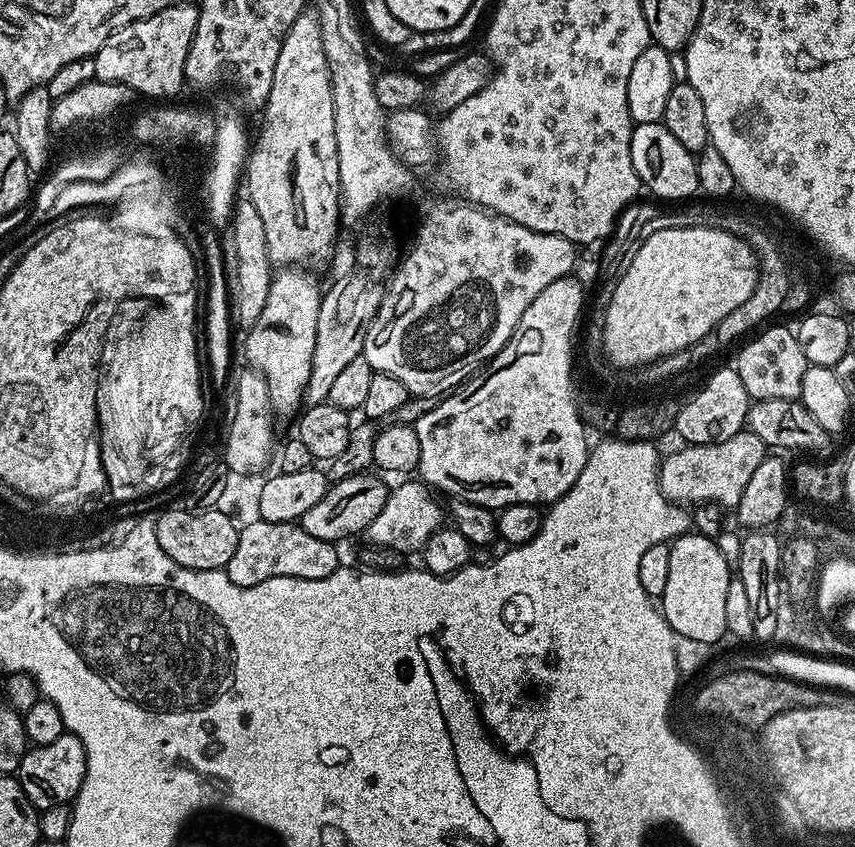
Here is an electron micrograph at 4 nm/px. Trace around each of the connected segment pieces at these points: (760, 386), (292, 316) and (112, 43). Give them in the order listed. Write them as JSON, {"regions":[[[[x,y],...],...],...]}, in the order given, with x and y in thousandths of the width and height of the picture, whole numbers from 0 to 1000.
{"regions":[[[[925,386],[897,387],[885,391],[874,403],[876,406],[862,418],[858,433],[863,446],[868,446],[868,456],[873,456],[881,473],[901,470],[935,472],[938,442],[943,442],[943,437],[947,433],[943,418],[938,418],[938,409]]],[[[332,314],[319,325],[316,347],[311,347],[311,362],[299,384],[289,388],[287,397],[290,398],[285,401],[285,420],[295,429],[291,431],[309,445],[313,475],[323,489],[345,488],[360,460],[377,340],[370,336],[367,327],[356,321],[359,320],[351,314]]],[[[208,2],[185,17],[175,17],[173,21],[158,24],[147,31],[136,34],[124,45],[124,50],[112,60],[110,83],[112,93],[125,99],[145,99],[156,110],[165,109],[168,113],[206,113],[211,103],[216,103],[215,79],[222,50],[227,45],[227,35],[232,31],[233,8],[228,4]]]]}

